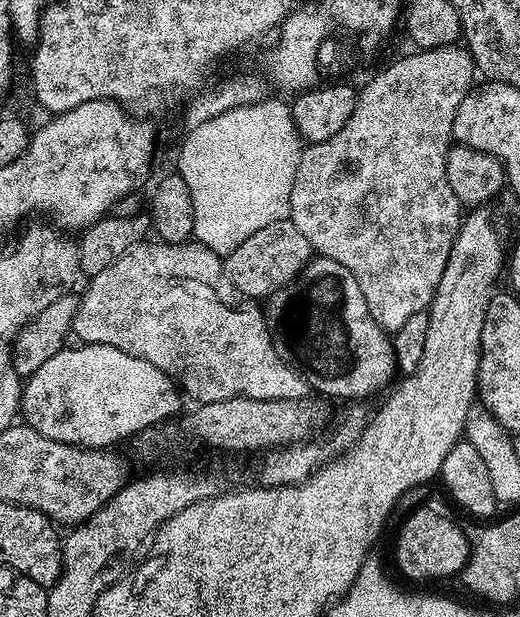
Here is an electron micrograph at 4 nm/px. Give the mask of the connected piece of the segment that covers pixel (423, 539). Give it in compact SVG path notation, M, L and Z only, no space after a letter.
M420 507L400 527L396 535L396 567L408 579L444 579L447 575L459 576L468 560L468 536L448 515L432 507Z

